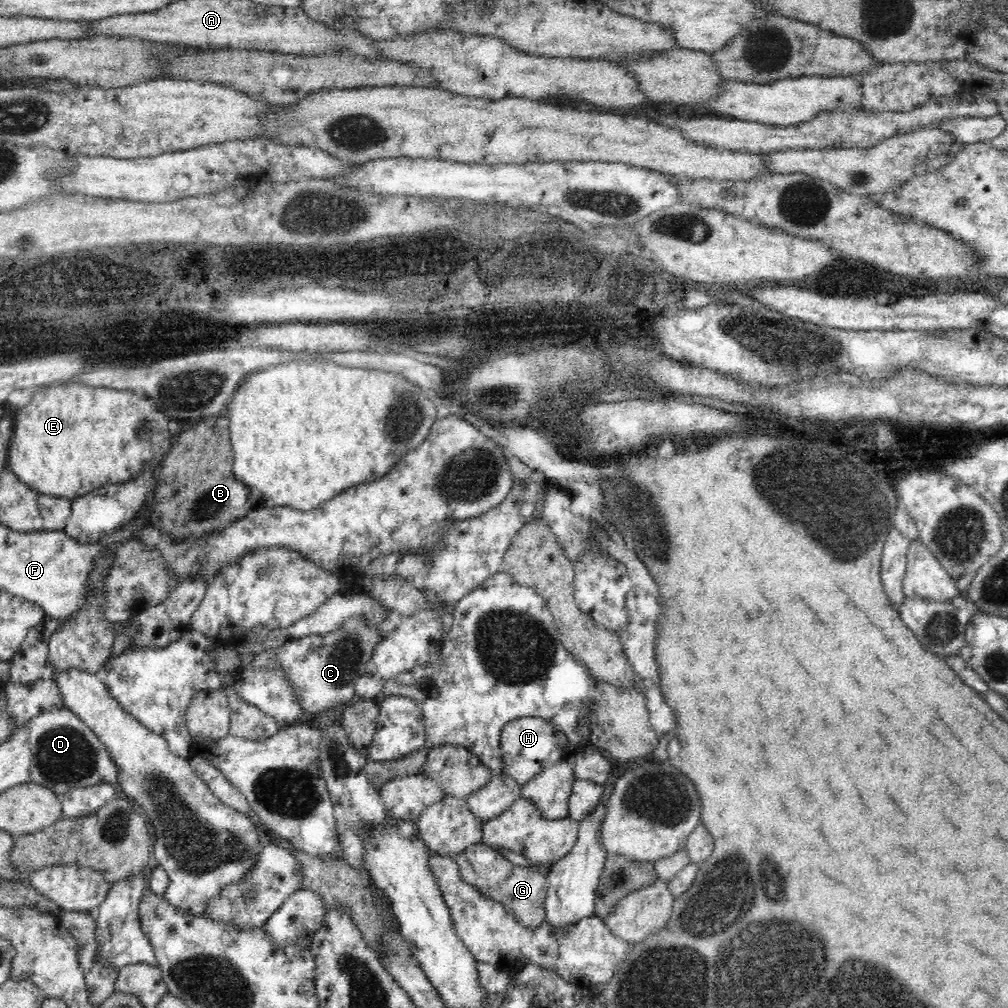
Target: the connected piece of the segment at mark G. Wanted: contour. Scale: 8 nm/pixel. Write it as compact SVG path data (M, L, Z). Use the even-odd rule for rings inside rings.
M486 844L472 846L464 854L455 858L460 877L466 884L476 889L482 897L501 902L512 911L517 922L525 929L535 932L546 923L545 902L548 896L548 876L541 875L534 869L523 869L501 858L494 848Z

